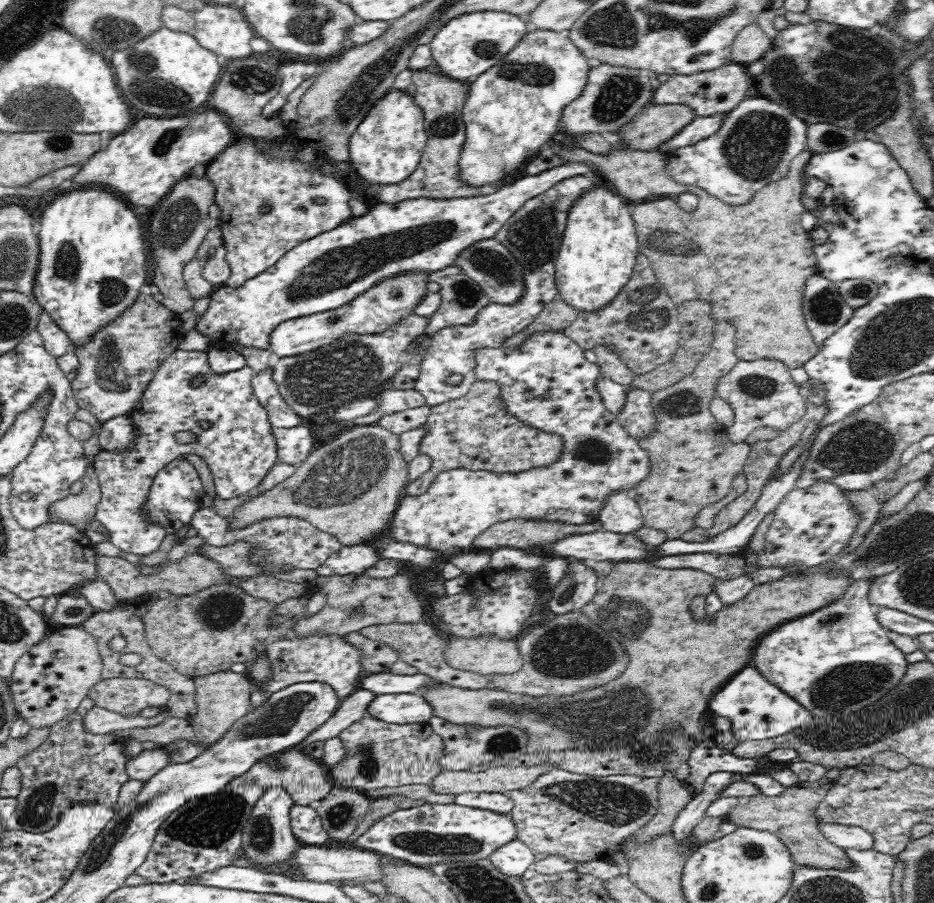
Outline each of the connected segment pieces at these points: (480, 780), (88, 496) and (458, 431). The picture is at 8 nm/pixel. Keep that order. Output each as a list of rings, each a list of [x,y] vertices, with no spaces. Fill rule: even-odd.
[[[543,763],[529,767],[496,766],[480,772],[443,771],[430,785],[432,791],[440,794],[456,795],[474,791],[506,793],[530,786],[540,774],[554,768],[552,764]]]
[[[93,464],[86,469],[82,477],[83,488],[78,494],[69,494],[66,498],[54,502],[48,508],[53,523],[74,526],[85,533],[100,502],[100,483]]]
[[[477,380],[465,396],[432,407],[426,422],[427,434],[418,446],[419,454],[431,458],[433,466],[415,481],[411,480],[406,490],[409,496],[426,494],[434,478],[454,469],[487,471],[500,474],[517,474],[537,467],[548,467],[560,459],[564,442],[558,434],[549,434],[521,422],[507,414],[496,381]]]

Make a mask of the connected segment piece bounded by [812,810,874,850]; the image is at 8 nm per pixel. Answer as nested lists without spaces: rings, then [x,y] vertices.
[[[814,810],[814,821],[816,821],[818,828],[821,830],[821,833],[828,839],[828,841],[836,844],[840,848],[854,848],[856,850],[870,850],[873,848],[874,837],[870,834],[870,832],[864,830],[864,828],[859,826],[848,826],[842,823],[826,823],[822,821],[815,820],[815,812]]]

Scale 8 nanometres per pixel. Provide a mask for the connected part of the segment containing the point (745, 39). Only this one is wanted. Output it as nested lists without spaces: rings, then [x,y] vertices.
[[[756,24],[744,26],[734,39],[731,51],[731,61],[749,65],[763,59],[764,54],[774,46],[771,38]]]

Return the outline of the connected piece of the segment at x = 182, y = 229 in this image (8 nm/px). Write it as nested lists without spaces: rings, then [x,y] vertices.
[[[186,176],[177,182],[172,191],[159,203],[152,212],[150,222],[150,262],[154,272],[153,284],[158,286],[162,296],[161,303],[172,312],[185,313],[192,309],[195,301],[186,288],[184,266],[195,258],[198,246],[202,244],[206,234],[216,226],[216,219],[210,217],[208,208],[214,204],[214,183],[205,176]]]

